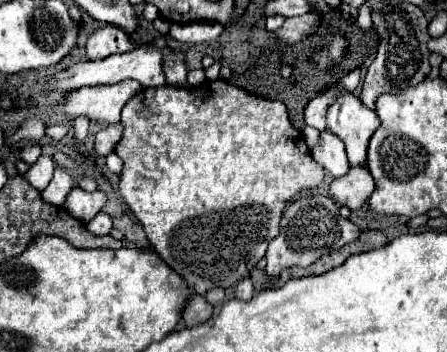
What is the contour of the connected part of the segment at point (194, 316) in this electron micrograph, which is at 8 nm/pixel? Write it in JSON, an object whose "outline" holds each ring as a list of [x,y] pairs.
{"outline":[[[194,292],[190,304],[186,306],[186,310],[182,314],[182,320],[186,322],[186,326],[198,326],[198,324],[206,322],[208,318],[212,318],[212,312],[214,312],[212,304],[208,304],[200,294]]]}

